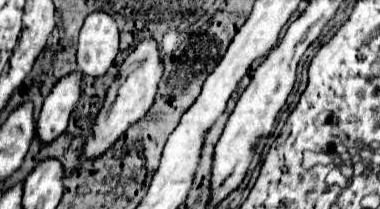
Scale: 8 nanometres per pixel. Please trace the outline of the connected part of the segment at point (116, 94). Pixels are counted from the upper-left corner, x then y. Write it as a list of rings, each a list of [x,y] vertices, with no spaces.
[[[145,39],[137,45],[137,49],[123,61],[119,75],[115,77],[113,85],[107,91],[107,99],[103,109],[99,111],[95,125],[93,125],[93,137],[87,139],[85,143],[85,155],[89,159],[99,157],[101,153],[105,153],[125,131],[129,125],[133,125],[135,121],[139,121],[149,107],[153,105],[153,97],[157,93],[157,83],[161,79],[161,63],[159,63],[159,51],[153,39]]]

